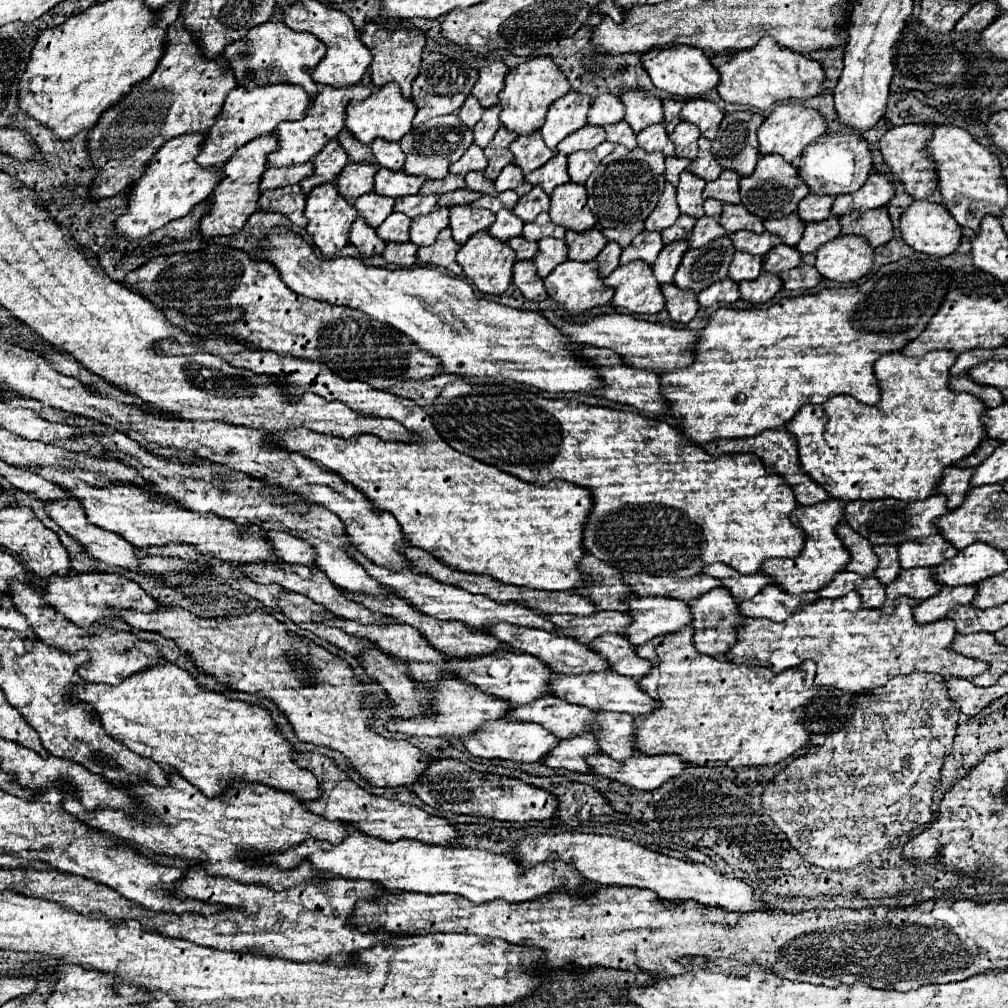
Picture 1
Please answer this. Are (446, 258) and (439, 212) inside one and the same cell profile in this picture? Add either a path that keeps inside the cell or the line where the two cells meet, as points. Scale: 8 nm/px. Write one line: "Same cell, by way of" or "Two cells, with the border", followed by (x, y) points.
Two cells, with the border (419, 246), (433, 245), (433, 242), (436, 242), (436, 239), (438, 238), (438, 233), (440, 233), (442, 229), (449, 227)

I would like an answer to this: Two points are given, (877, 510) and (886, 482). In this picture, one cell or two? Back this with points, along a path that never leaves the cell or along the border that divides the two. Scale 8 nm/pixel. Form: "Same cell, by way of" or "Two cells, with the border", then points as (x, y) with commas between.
Two cells, with the border (841, 502), (857, 500), (872, 502), (889, 498), (912, 502), (924, 500), (935, 492)

